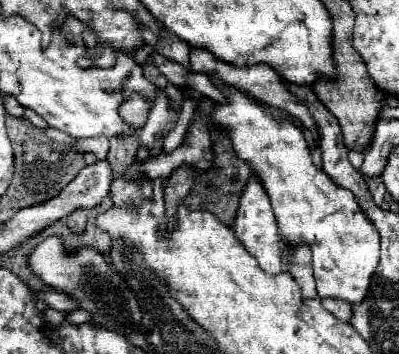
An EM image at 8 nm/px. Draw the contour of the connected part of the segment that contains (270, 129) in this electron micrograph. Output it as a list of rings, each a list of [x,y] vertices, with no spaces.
[[[212,77],[212,81],[230,97],[228,105],[216,107],[214,121],[222,129],[230,131],[236,155],[250,161],[252,171],[264,183],[284,241],[284,255],[290,257],[300,245],[310,247],[318,297],[334,297],[352,305],[360,303],[366,297],[372,273],[378,267],[380,247],[376,227],[368,221],[356,197],[352,197],[348,189],[340,189],[312,163],[306,139],[294,123],[278,123],[244,93],[226,89],[216,77]]]

